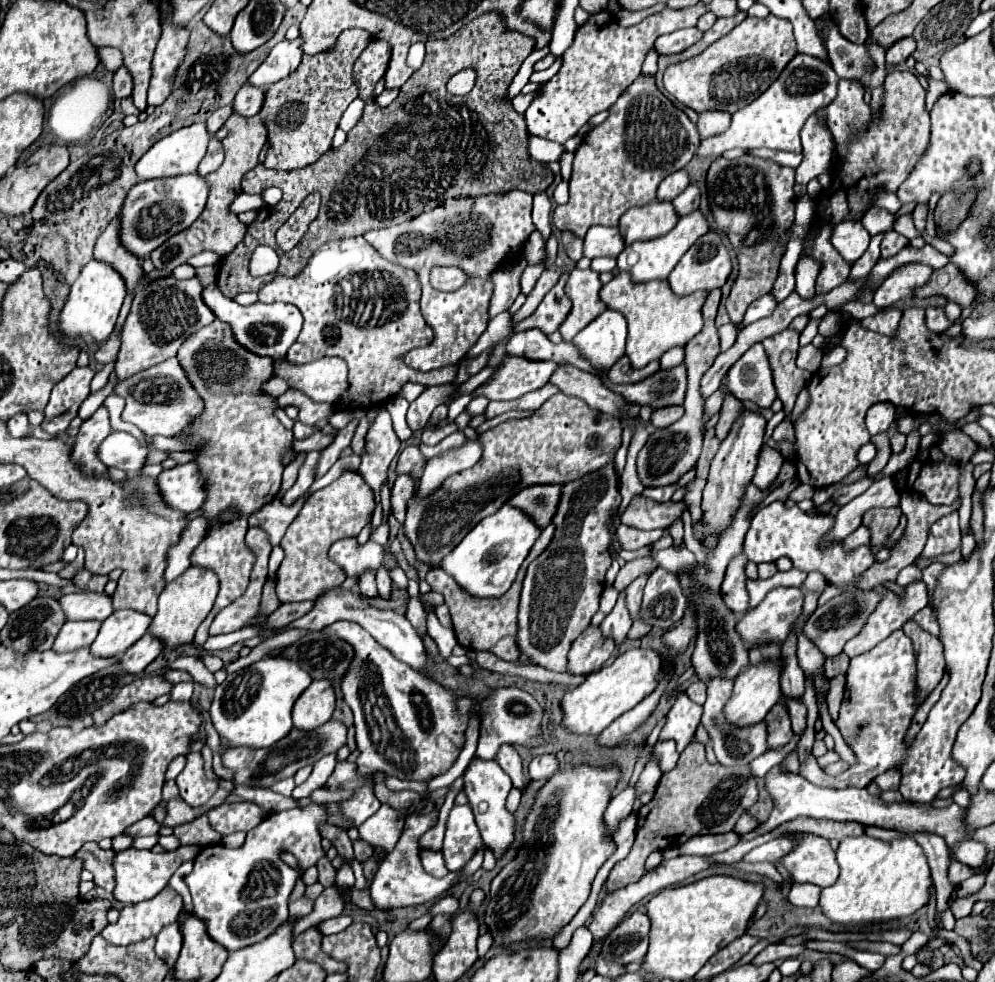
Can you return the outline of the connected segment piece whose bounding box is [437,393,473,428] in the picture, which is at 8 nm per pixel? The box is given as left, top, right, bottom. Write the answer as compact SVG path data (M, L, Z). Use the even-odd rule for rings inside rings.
M469 393L453 401L448 409L448 417L442 422L440 422L440 424L438 424L437 427L441 428L453 422L457 418L457 416L465 410L465 408L472 401L472 399L473 393Z

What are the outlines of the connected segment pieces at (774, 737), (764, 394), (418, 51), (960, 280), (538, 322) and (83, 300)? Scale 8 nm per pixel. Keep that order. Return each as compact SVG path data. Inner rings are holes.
M782 696L780 702L770 710L770 714L766 716L766 724L768 724L768 746L772 750L778 750L782 746L786 746L794 732L790 728L790 718L788 718L788 712L786 712L786 698Z
M754 344L728 372L726 372L726 384L722 384L708 400L706 410L712 418L720 406L722 398L726 394L746 402L754 402L758 408L770 408L776 400L776 390L770 374L770 362L766 358L766 352L762 344Z
M416 42L416 44L412 44L412 48L408 52L408 64L414 70L418 70L422 66L422 62L424 62L424 42Z
M952 262L946 264L942 270L934 270L934 274L930 276L930 282L926 282L926 286L920 286L918 290L914 290L916 296L932 296L932 294L942 294L954 302L958 302L962 308L970 306L970 302L976 296L976 286L974 282L970 282L960 270L958 266L954 266Z
M564 274L558 280L558 284L544 296L544 300L540 302L536 312L530 318L526 318L524 322L520 322L514 330L516 332L524 332L524 330L538 328L544 334L556 332L558 326L566 320L566 314L570 314L570 300L564 294L566 280L568 280L568 274Z
M92 258L84 266L80 278L70 288L68 302L66 302L62 316L60 316L62 332L70 338L80 336L80 334L88 334L94 342L104 342L116 326L116 318L122 308L124 296L126 296L126 284L124 284L122 276L110 264L104 264L104 262L98 262Z

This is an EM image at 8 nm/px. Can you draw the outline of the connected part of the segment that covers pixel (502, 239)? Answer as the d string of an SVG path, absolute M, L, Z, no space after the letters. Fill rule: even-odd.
M510 190L506 194L484 194L476 198L450 198L430 212L420 214L404 224L370 230L364 234L366 242L372 244L386 260L410 268L418 274L422 282L422 316L434 328L436 338L430 346L412 348L404 354L404 364L430 372L448 364L460 362L466 352L478 342L486 330L490 316L490 292L494 288L492 274L518 260L526 238L534 232L530 218L532 196L522 190ZM416 236L420 238L420 248L416 250ZM432 266L456 266L468 276L462 290L440 292L430 286Z

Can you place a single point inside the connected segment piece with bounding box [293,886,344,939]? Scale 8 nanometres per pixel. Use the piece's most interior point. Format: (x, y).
(329, 904)

